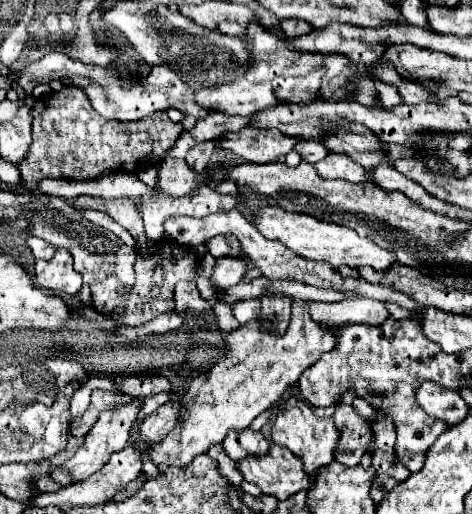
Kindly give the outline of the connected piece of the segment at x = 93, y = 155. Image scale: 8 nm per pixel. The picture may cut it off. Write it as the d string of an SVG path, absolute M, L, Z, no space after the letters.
M72 85L36 99L32 117L32 143L26 159L22 161L22 165L18 165L24 179L22 187L28 189L24 193L34 193L38 181L46 177L68 177L84 181L98 177L102 171L138 173L146 167L154 167L162 161L164 153L156 149L170 149L178 135L184 131L180 123L172 123L170 119L142 119L134 123L104 119L92 109L86 93Z

